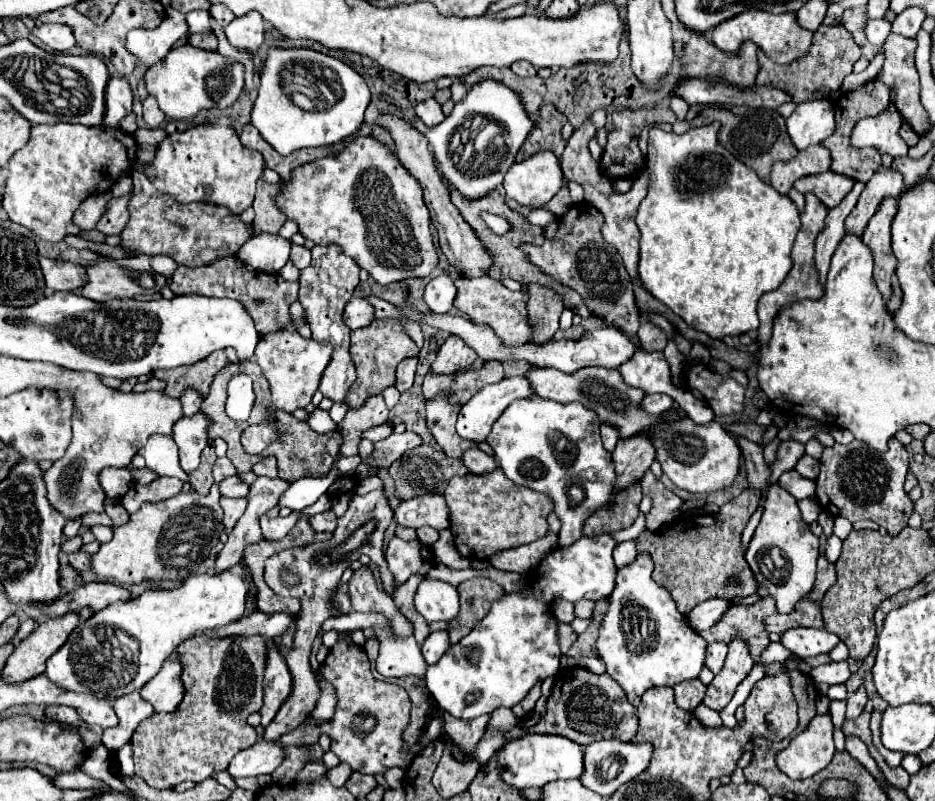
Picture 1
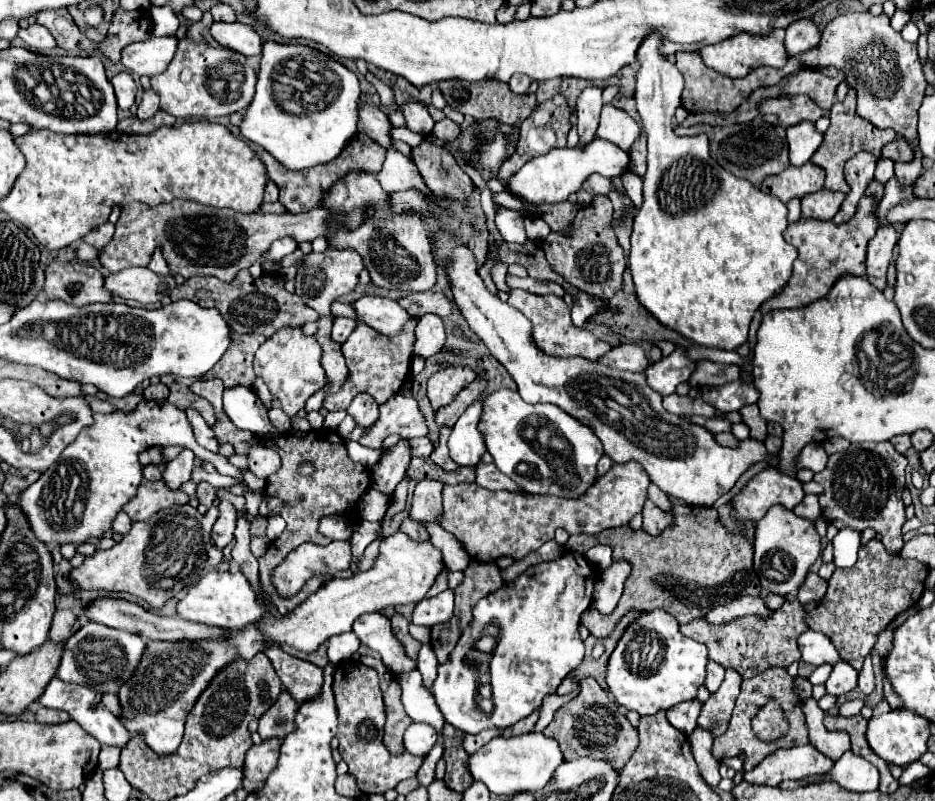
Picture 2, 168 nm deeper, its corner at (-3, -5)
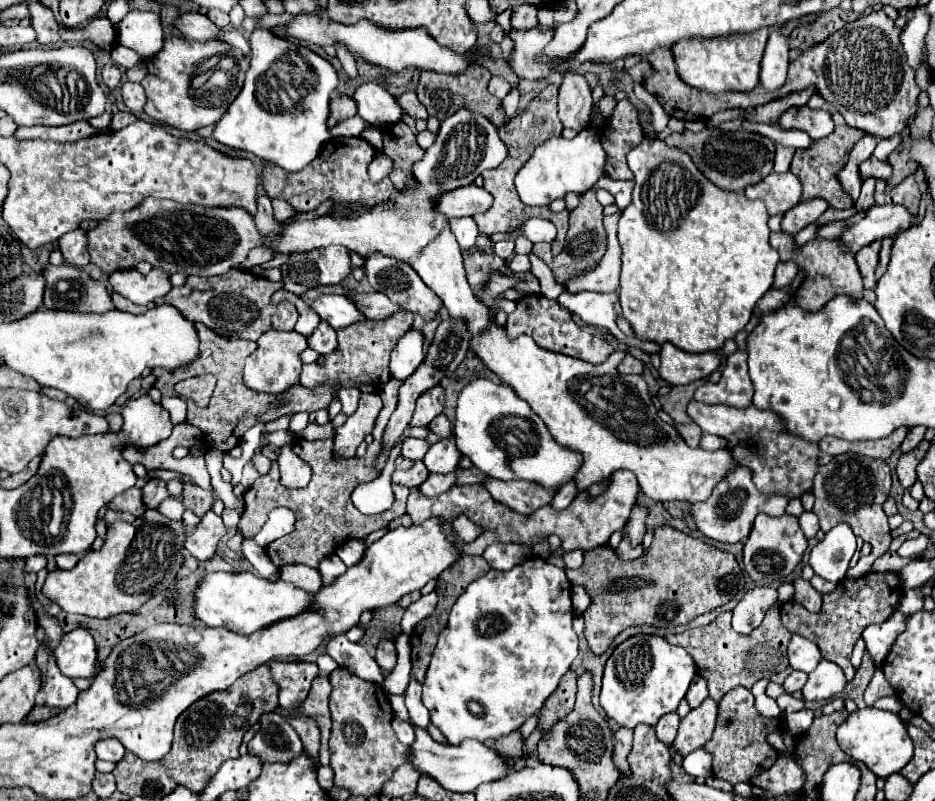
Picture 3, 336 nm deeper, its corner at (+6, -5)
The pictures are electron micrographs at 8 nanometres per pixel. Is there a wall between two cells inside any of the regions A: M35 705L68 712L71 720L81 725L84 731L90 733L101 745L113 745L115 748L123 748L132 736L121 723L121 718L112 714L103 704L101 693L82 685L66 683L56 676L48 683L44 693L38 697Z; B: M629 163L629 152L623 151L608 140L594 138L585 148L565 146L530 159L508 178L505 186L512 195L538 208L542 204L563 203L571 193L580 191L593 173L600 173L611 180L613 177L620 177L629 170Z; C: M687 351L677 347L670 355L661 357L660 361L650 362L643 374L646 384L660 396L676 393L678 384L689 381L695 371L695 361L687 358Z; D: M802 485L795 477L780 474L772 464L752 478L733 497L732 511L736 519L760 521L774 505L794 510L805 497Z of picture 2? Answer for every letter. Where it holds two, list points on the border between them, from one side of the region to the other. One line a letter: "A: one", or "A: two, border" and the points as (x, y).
A: one
B: one
C: one
D: one

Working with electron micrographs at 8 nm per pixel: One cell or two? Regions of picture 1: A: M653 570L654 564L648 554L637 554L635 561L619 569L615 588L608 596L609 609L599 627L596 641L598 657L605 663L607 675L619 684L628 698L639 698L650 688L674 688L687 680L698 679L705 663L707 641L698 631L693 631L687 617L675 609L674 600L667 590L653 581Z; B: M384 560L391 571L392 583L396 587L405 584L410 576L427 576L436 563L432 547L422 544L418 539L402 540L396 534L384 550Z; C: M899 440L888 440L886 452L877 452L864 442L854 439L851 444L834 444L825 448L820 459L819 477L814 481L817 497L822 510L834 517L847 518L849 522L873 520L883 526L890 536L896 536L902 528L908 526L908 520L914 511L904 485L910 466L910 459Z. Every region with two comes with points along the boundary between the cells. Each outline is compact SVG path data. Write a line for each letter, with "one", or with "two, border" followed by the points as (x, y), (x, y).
A: one
B: one
C: one

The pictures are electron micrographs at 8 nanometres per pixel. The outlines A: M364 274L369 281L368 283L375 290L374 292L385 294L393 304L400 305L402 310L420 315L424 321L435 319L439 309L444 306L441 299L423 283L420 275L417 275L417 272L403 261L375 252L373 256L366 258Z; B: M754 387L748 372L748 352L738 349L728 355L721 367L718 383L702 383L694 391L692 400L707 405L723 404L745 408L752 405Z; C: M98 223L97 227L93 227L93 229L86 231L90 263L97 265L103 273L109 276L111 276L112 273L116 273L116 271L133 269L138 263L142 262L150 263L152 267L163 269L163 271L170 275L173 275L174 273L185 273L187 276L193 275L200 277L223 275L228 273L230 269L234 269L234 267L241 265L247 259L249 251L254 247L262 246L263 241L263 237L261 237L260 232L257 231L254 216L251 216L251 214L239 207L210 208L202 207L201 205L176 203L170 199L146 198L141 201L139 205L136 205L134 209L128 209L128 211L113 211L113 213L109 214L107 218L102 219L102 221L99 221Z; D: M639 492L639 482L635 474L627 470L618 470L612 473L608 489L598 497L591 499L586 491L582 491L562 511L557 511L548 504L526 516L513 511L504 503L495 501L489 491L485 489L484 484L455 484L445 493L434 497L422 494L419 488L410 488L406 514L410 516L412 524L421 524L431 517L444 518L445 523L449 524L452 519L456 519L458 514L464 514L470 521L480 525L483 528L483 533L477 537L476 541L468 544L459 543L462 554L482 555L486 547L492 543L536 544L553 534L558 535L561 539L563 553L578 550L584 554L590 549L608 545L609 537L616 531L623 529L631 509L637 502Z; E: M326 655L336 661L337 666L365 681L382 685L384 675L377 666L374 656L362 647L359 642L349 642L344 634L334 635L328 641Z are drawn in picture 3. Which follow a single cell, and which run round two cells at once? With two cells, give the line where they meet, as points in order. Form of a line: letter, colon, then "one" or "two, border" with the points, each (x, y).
A: one
B: one
C: one
D: one
E: one

